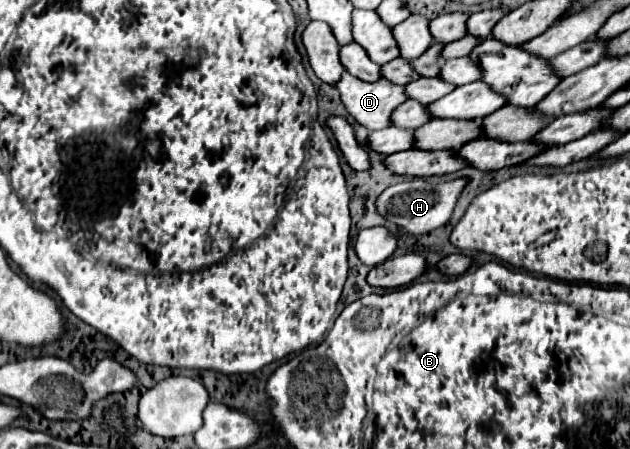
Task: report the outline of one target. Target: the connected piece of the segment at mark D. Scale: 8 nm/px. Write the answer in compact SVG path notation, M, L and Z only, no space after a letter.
M343 72L343 78L333 86L339 90L345 110L367 130L391 126L391 112L407 100L403 86L385 82L385 78L379 78L379 82L363 82Z

